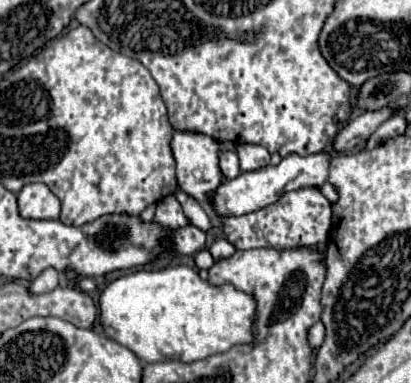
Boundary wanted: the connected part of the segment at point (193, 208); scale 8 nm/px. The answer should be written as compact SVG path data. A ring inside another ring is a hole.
M177 191L175 197L177 197L177 201L181 203L183 213L189 217L189 221L191 221L195 227L199 227L199 229L203 229L203 231L207 231L207 229L211 227L211 221L209 221L209 217L207 217L205 209L199 205L199 201L195 201L191 195L187 195L187 193L183 193L183 191Z

